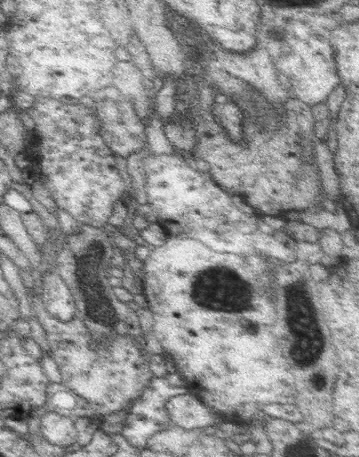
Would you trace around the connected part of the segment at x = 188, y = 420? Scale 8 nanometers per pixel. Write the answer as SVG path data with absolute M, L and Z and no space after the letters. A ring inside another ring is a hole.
M190 393L172 396L165 404L165 408L170 426L180 425L180 428L184 429L201 429L210 426L214 418L214 412L203 403L201 398Z

